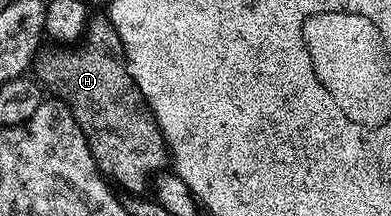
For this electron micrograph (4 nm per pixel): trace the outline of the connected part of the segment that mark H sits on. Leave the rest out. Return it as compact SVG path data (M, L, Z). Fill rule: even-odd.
M94 18L86 28L83 43L89 48L78 46L76 49L53 49L57 51L46 50L38 54L36 78L69 106L106 180L137 195L148 183L150 186L151 177L157 177L166 170L171 159L169 146L165 144L163 133L143 93L127 69L119 33L115 33L108 18Z

